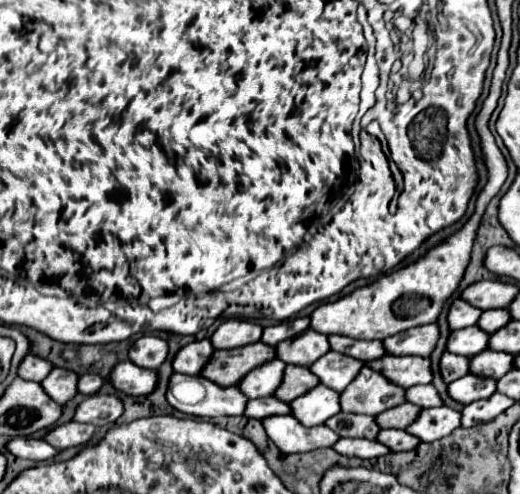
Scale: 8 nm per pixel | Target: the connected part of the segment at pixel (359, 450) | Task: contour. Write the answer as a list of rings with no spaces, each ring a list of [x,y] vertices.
[[[338,439],[334,443],[334,451],[346,457],[360,457],[360,459],[372,459],[372,457],[382,457],[388,451],[388,447],[380,445],[378,441],[368,441],[368,439]]]

